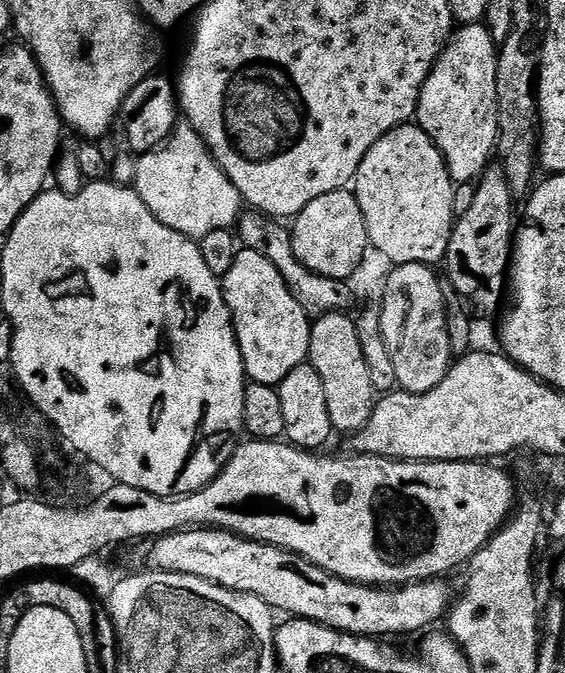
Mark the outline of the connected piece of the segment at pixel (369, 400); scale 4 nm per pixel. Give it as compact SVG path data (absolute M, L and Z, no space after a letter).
M331 312L312 320L312 333L308 347L308 360L318 370L322 386L326 386L326 406L330 410L330 422L337 433L351 434L368 421L378 393L370 382L370 366L366 366L366 354L362 354L362 342L358 342L356 320L344 312Z

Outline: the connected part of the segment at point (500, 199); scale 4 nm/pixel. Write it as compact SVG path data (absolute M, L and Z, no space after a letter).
M490 166L475 181L475 186L470 210L466 210L466 214L458 217L452 225L450 246L442 264L448 267L447 283L456 291L456 295L469 309L477 308L482 315L488 316L496 307L501 307L500 298L502 300L506 292L506 273L512 259L518 208L516 212L512 205L514 193L503 168Z

